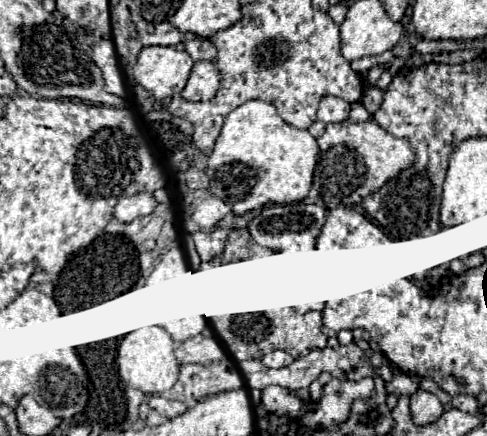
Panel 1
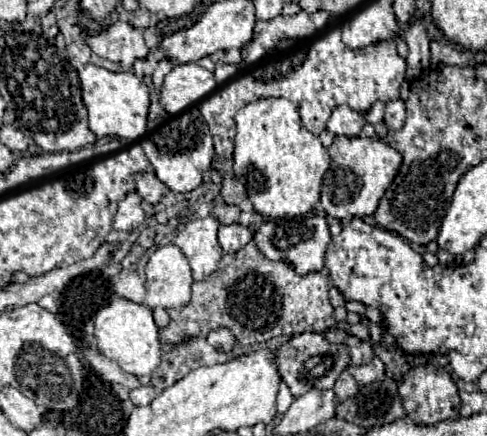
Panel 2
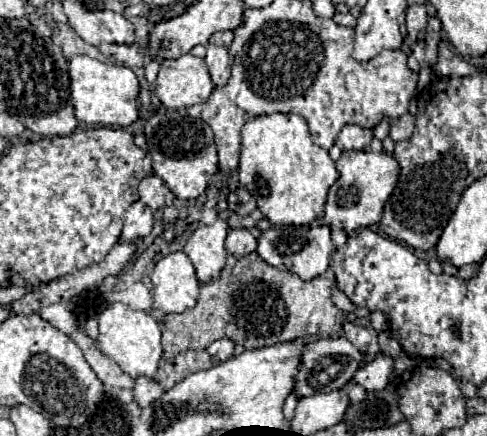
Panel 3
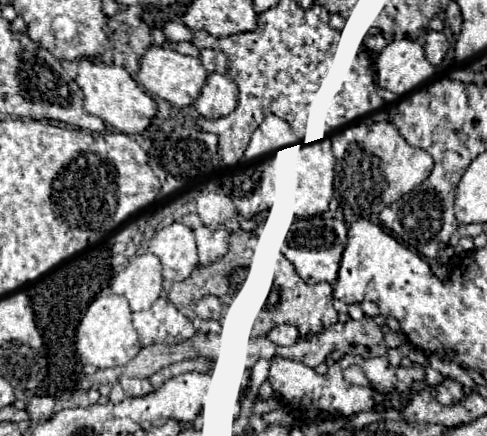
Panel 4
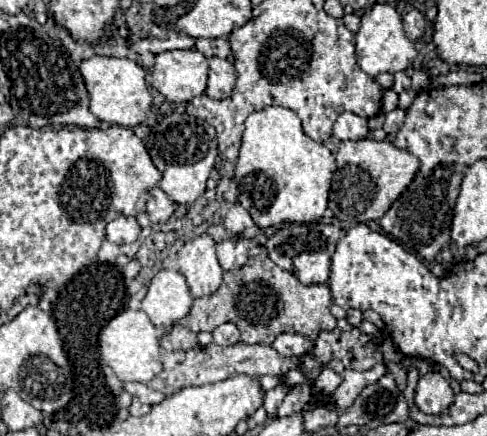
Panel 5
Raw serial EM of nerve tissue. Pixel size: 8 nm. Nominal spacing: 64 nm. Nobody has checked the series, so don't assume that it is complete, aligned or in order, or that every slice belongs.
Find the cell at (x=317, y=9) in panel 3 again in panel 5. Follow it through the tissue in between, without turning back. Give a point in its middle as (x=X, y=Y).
(x=333, y=8)

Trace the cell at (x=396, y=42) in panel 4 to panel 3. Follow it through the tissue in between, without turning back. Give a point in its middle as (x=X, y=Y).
(x=377, y=29)

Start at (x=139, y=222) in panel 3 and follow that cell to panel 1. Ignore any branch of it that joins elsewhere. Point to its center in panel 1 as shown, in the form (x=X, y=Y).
(x=128, y=210)

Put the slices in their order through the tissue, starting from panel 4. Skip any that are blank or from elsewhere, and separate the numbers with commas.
4, 1, 5, 2, 3

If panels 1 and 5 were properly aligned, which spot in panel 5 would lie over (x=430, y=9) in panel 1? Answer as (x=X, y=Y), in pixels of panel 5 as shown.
(x=448, y=35)

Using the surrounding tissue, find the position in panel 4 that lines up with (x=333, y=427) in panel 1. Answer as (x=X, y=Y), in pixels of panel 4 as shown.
(x=348, y=411)

